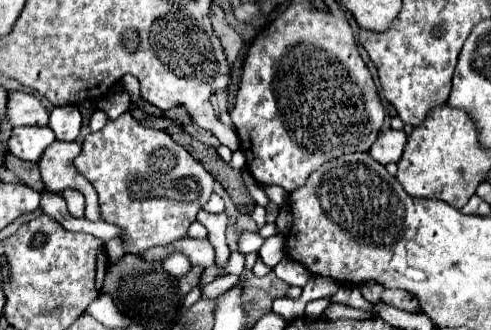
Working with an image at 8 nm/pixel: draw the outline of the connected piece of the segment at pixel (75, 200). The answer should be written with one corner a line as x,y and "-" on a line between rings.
65,189
61,193
61,197
67,201
67,207
69,207
69,213
73,217
83,217
83,211
85,211
85,197
75,191
75,189

